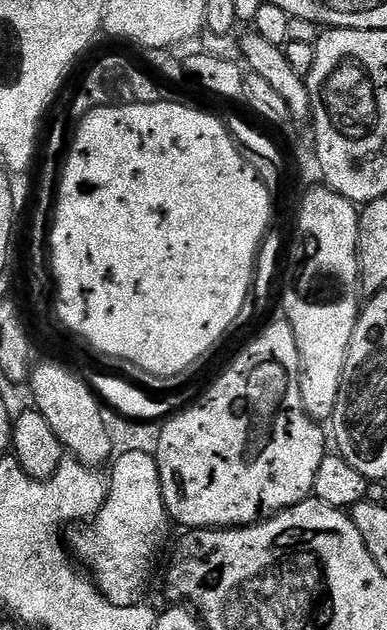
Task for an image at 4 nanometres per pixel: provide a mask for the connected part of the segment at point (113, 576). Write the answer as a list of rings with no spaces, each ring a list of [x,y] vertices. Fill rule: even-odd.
[[[127,449],[118,457],[119,454],[110,466],[107,502],[93,519],[76,524],[70,530],[69,549],[74,560],[89,571],[95,586],[109,603],[136,607],[147,593],[155,560],[167,541],[169,518],[154,452]]]

